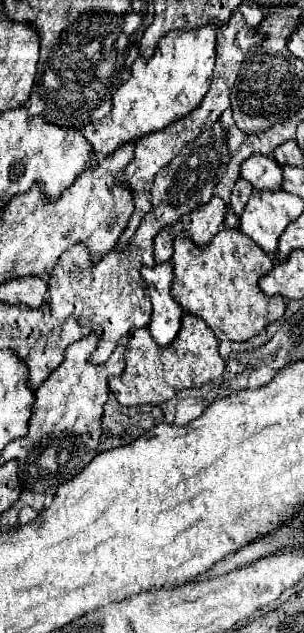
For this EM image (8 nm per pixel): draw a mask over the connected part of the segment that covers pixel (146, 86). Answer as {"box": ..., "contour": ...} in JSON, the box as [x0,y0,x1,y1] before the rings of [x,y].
{"box":[83,27,219,157],"contour":[[[197,27],[197,31],[171,31],[169,35],[165,35],[165,39],[161,39],[161,43],[157,43],[157,51],[153,51],[149,59],[135,59],[131,67],[131,77],[117,89],[117,93],[111,99],[113,111],[105,119],[99,119],[97,123],[89,123],[87,127],[83,127],[83,135],[93,143],[93,149],[99,157],[111,155],[117,147],[131,139],[143,137],[151,131],[165,129],[171,121],[187,115],[201,103],[213,79],[217,31],[219,27]]]}

